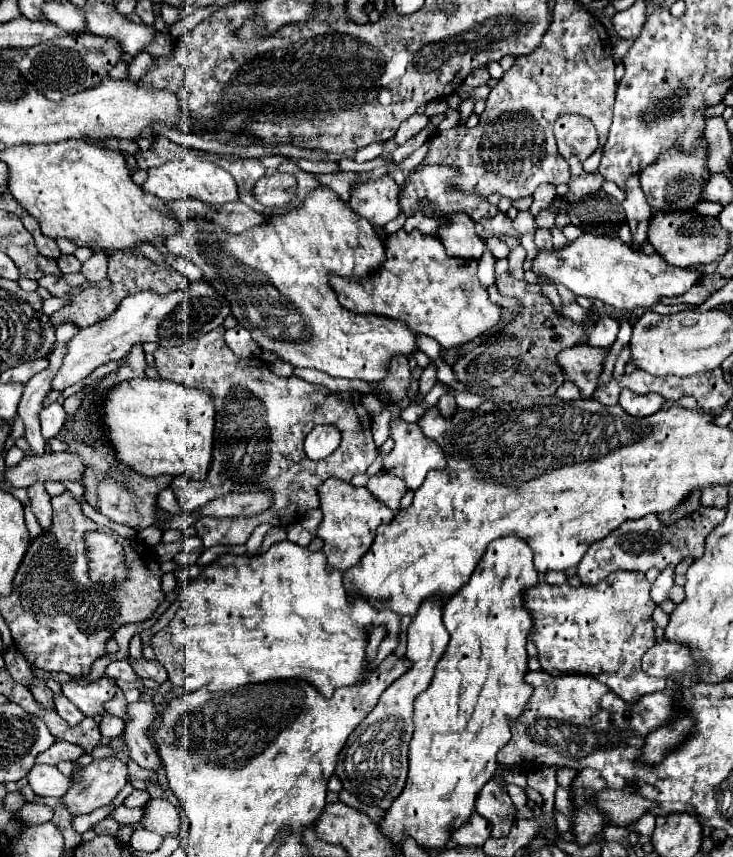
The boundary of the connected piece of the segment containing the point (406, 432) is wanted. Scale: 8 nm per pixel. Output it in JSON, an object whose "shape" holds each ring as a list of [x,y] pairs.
{"shape":[[[393,419],[391,423],[391,437],[395,441],[395,447],[393,451],[385,457],[383,461],[383,469],[391,475],[397,475],[399,479],[403,479],[407,483],[409,489],[419,489],[427,477],[429,471],[433,469],[445,469],[447,461],[445,461],[445,453],[443,449],[437,445],[437,443],[431,443],[423,431],[419,429],[417,423],[407,423],[403,419]]]}

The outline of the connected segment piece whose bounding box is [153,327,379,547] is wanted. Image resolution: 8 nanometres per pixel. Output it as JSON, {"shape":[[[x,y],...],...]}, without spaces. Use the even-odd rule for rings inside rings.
{"shape":[[[219,327],[219,329],[209,331],[207,335],[203,335],[199,339],[191,339],[191,341],[179,345],[179,347],[173,347],[173,349],[159,347],[153,353],[161,379],[169,379],[169,381],[183,383],[187,387],[203,389],[203,391],[207,391],[207,395],[215,403],[215,445],[213,445],[211,469],[207,471],[207,477],[203,481],[191,481],[187,477],[175,477],[173,479],[170,486],[180,508],[185,513],[195,513],[199,507],[213,501],[215,497],[221,497],[221,495],[227,495],[227,493],[233,493],[233,491],[239,491],[239,493],[245,493],[245,491],[251,491],[251,489],[273,491],[271,509],[267,509],[259,515],[235,517],[235,519],[231,519],[231,517],[229,519],[227,517],[199,517],[197,523],[195,523],[195,528],[205,547],[241,545],[249,539],[253,529],[261,523],[271,523],[273,527],[285,527],[285,525],[297,523],[297,519],[301,519],[309,509],[319,507],[317,487],[325,479],[335,477],[335,479],[351,481],[353,475],[365,473],[367,467],[375,461],[375,457],[379,453],[379,449],[373,441],[371,429],[363,427],[363,425],[369,425],[369,421],[359,419],[359,415],[355,411],[355,395],[359,395],[357,391],[333,393],[327,387],[307,383],[301,377],[289,377],[289,379],[277,377],[271,369],[267,369],[257,359],[239,359],[227,347],[227,343],[223,341],[223,333],[225,333],[225,327]],[[315,425],[335,425],[343,435],[341,447],[323,461],[311,461],[303,451],[303,441]]]}

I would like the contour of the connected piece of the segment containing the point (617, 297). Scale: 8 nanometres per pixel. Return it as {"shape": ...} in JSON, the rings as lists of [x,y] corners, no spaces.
{"shape":[[[591,233],[567,243],[561,251],[539,251],[533,261],[533,271],[547,275],[571,289],[575,295],[583,295],[593,301],[603,301],[609,307],[633,311],[637,307],[651,309],[663,297],[679,297],[699,283],[701,273],[693,269],[679,269],[663,261],[659,253],[647,255],[631,249],[619,237],[597,237]]]}

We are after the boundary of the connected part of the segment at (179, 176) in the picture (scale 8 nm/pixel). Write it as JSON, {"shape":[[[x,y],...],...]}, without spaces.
{"shape":[[[189,155],[189,159],[181,161],[169,161],[161,167],[149,169],[149,179],[143,183],[143,191],[151,193],[163,201],[173,201],[173,199],[199,199],[207,205],[223,205],[223,203],[233,203],[239,199],[235,179],[231,173],[225,169],[217,167],[215,163],[201,159],[197,155]]]}

